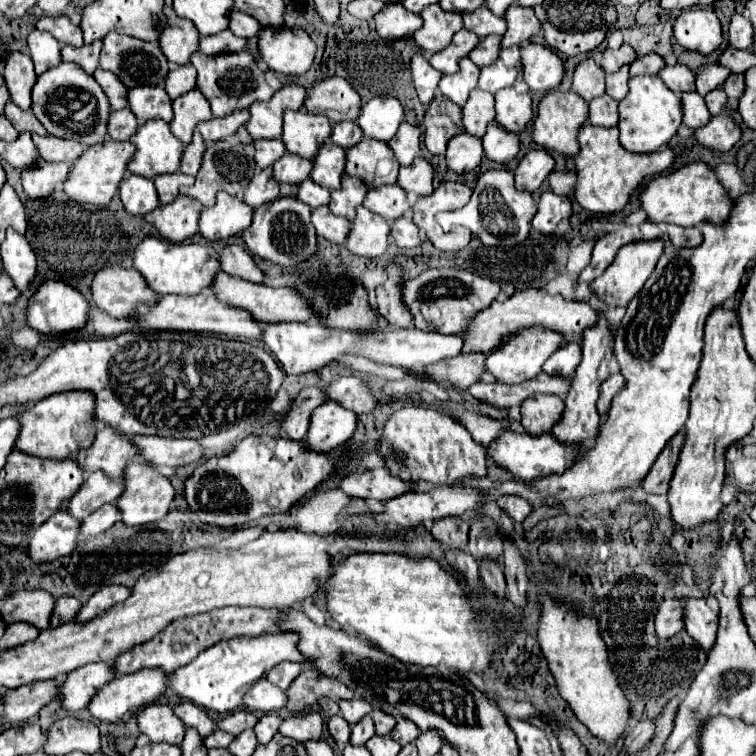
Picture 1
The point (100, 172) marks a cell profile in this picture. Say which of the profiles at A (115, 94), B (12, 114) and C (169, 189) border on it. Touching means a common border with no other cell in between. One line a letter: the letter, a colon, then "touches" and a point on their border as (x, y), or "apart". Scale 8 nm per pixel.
A: apart
B: apart
C: apart

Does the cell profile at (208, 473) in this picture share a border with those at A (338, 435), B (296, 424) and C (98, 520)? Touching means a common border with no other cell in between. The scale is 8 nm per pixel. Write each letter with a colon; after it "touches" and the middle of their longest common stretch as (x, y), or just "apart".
A: touches (313, 450)
B: touches (291, 439)
C: apart

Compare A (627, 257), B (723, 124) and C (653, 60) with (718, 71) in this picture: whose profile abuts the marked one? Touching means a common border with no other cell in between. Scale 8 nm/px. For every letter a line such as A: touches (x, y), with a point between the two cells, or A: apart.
A: apart
B: apart
C: apart

